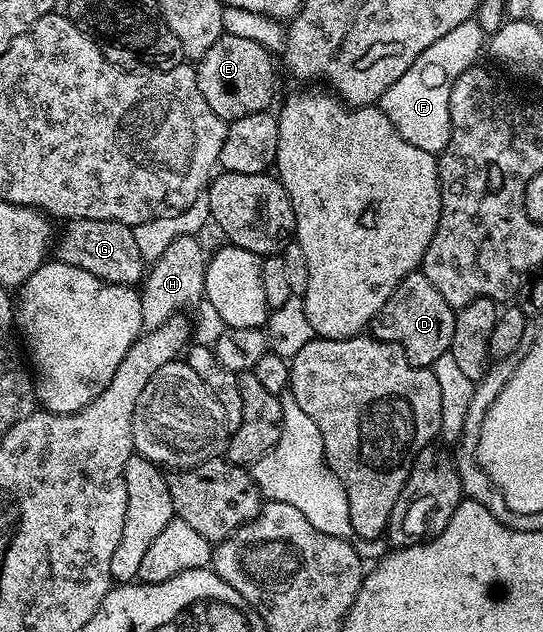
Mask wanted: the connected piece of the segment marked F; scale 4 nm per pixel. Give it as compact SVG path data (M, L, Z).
M470 18L462 25L450 29L446 37L438 37L426 53L422 53L386 89L386 93L379 101L379 108L384 116L394 125L394 129L410 145L418 145L418 149L426 149L426 153L439 156L446 149L452 132L450 121L450 89L454 89L454 81L466 73L466 69L477 62L476 59L486 47L486 33L482 30L475 18Z

